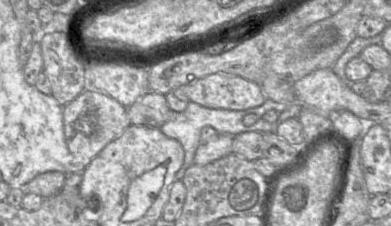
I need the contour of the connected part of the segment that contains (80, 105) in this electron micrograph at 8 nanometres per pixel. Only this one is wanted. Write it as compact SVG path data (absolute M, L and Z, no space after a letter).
M84 90L79 96L63 106L63 127L71 162L66 175L83 172L99 152L111 141L118 138L131 125L127 107L109 95L96 90Z

